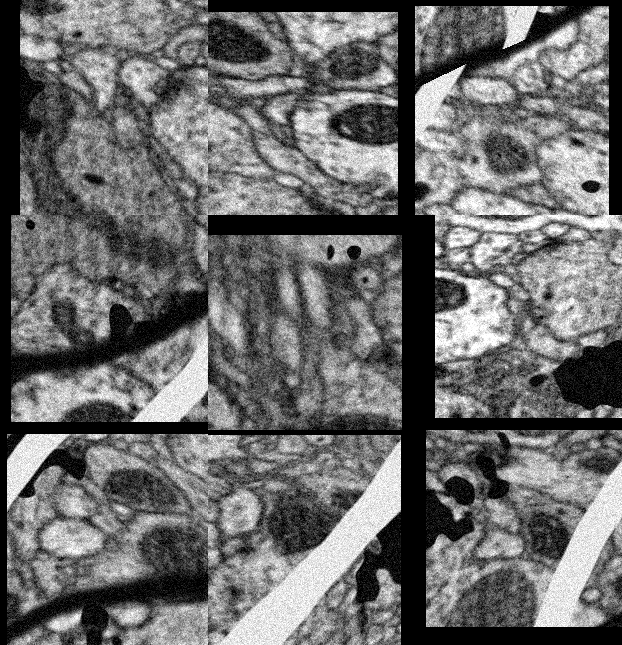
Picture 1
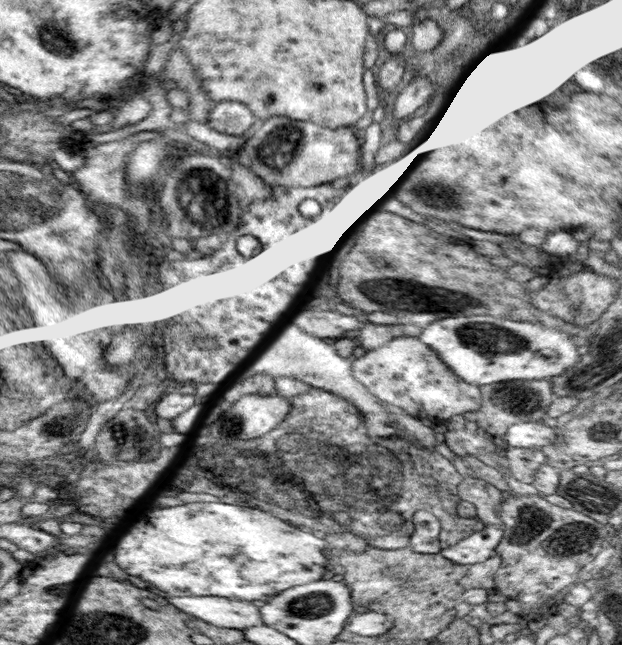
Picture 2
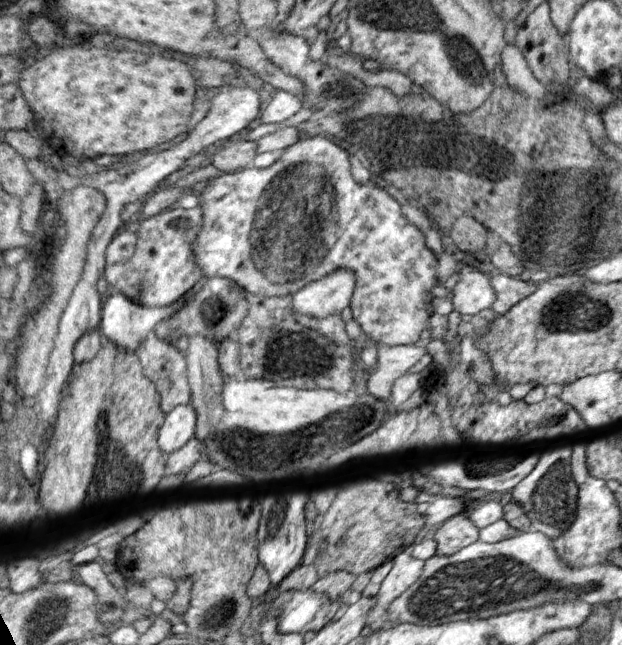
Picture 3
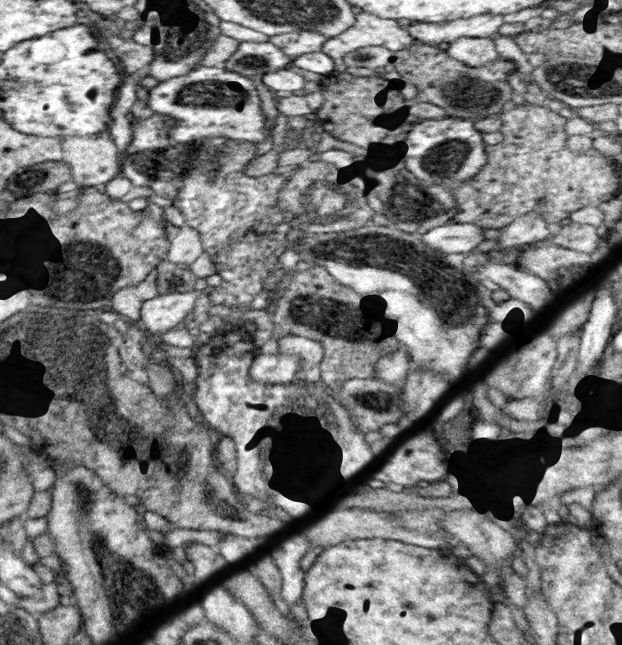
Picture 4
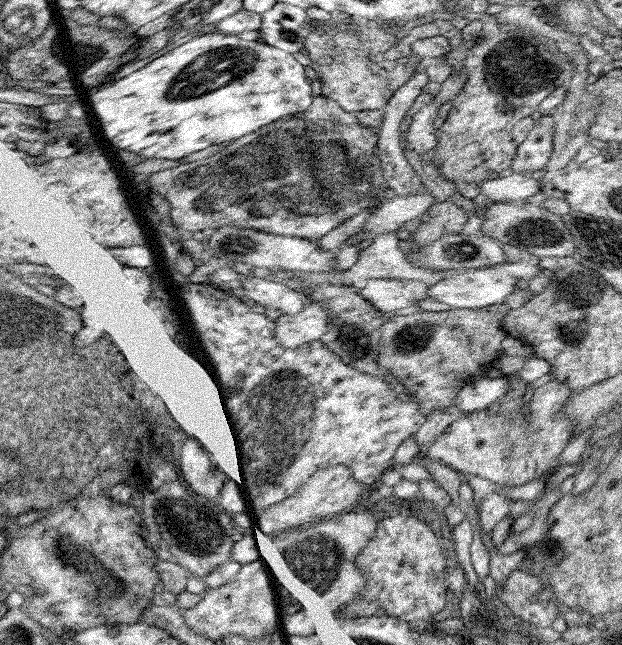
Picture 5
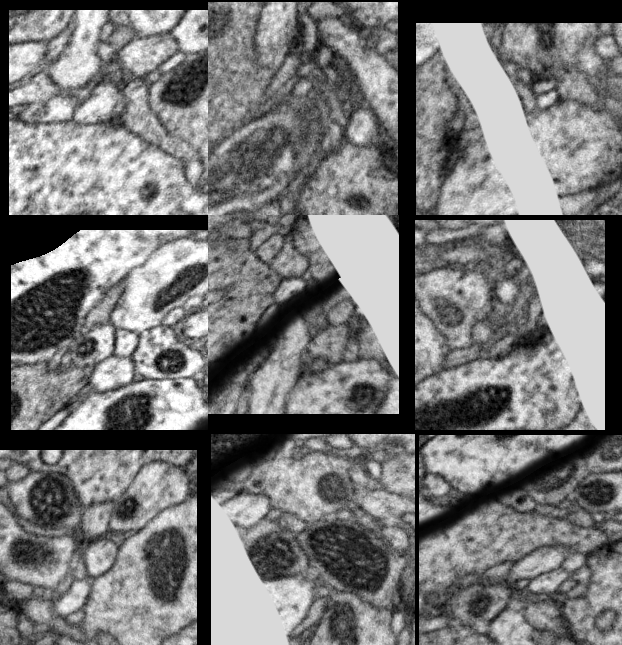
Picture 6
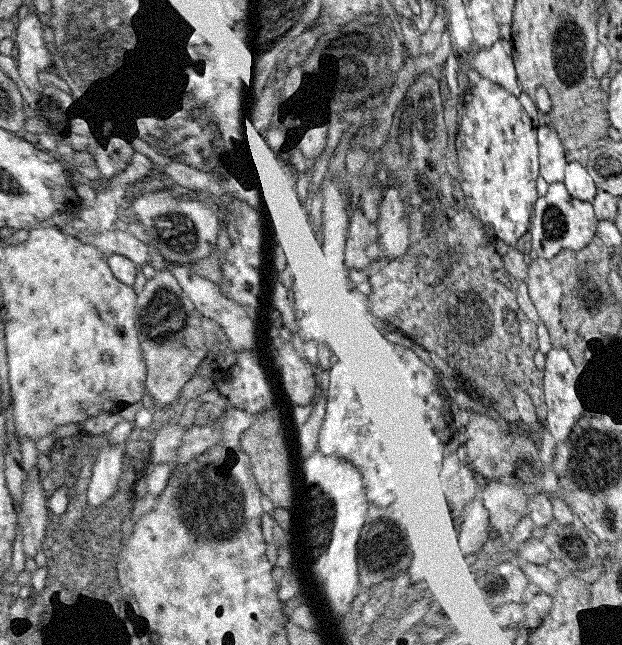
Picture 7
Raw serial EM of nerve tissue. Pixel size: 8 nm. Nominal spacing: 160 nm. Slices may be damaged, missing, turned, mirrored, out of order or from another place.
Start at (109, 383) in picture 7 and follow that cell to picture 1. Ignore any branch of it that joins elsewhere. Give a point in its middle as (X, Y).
(500, 154)

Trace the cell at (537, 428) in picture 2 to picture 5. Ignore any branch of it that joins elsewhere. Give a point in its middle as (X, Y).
(518, 188)

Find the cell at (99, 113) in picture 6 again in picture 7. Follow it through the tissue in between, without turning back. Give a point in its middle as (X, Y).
(299, 380)

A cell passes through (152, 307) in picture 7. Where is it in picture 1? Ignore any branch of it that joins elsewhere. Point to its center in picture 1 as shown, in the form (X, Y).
(500, 92)

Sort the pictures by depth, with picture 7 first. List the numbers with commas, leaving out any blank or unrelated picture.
7, 2, 6, 5, 1, 3, 4

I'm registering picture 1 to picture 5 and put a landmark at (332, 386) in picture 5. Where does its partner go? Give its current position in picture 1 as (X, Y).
(538, 592)

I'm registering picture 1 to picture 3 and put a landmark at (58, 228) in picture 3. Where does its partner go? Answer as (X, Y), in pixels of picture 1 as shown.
(272, 301)

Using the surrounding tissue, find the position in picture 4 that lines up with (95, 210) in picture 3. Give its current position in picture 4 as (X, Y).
(451, 511)

